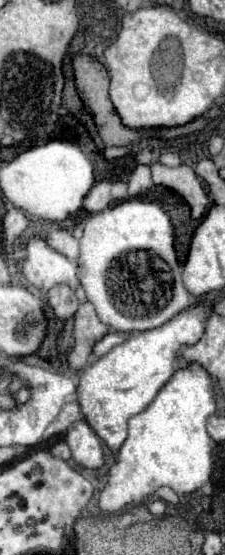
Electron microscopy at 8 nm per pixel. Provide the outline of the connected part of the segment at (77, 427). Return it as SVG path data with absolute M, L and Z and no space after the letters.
M77 420L69 426L65 442L71 448L71 456L79 466L91 470L103 466L103 444L85 420Z

